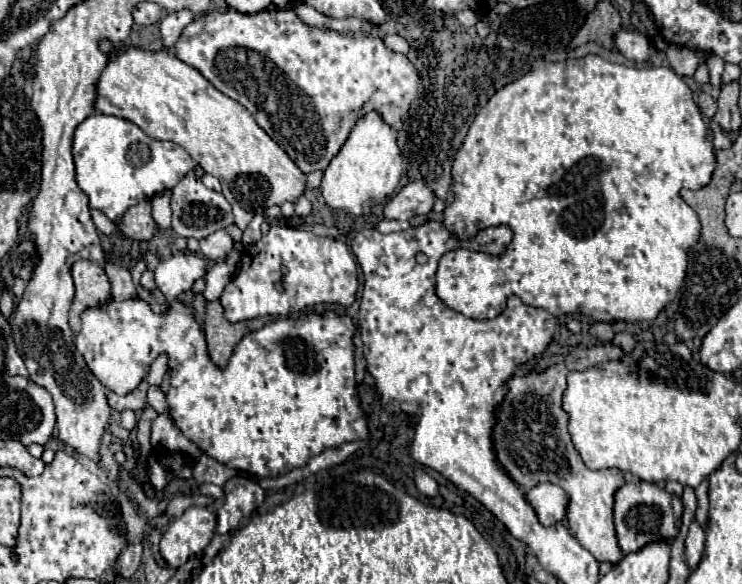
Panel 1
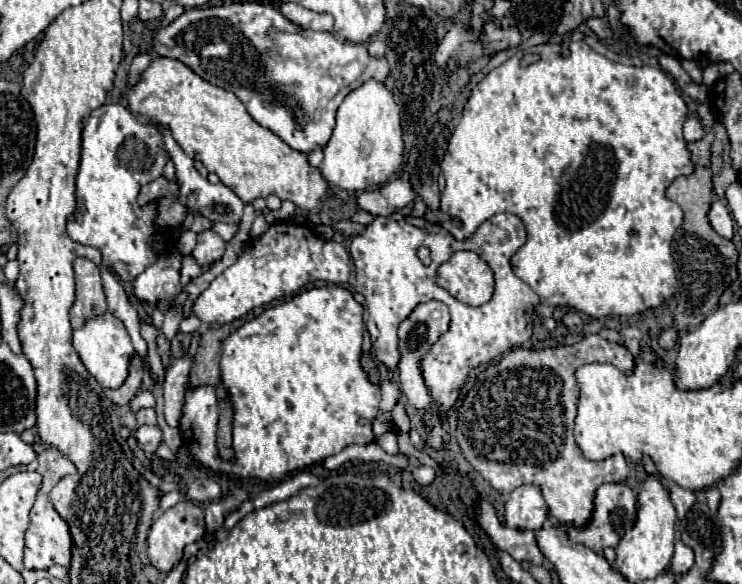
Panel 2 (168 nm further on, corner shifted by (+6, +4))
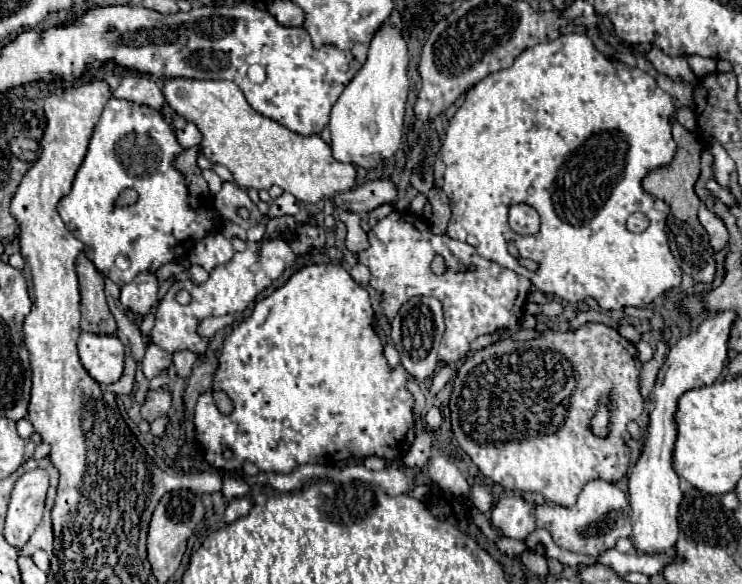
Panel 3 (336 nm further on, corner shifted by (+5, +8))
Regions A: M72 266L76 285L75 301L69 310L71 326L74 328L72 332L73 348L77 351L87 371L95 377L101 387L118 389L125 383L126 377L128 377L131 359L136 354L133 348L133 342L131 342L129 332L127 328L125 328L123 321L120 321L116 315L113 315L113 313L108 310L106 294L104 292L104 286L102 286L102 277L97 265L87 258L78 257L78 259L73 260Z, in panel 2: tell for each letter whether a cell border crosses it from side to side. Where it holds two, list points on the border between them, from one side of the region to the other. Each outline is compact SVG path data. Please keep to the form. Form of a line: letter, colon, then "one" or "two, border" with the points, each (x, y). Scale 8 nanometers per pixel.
A: two, border (108, 310), (101, 314), (90, 316), (74, 329)

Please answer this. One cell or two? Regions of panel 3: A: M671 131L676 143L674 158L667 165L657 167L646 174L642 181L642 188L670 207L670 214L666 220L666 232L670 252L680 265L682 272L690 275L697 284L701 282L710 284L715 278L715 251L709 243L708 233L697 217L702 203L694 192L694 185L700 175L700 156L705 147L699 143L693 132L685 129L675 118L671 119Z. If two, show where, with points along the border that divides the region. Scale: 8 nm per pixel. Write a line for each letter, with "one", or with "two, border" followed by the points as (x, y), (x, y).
A: one

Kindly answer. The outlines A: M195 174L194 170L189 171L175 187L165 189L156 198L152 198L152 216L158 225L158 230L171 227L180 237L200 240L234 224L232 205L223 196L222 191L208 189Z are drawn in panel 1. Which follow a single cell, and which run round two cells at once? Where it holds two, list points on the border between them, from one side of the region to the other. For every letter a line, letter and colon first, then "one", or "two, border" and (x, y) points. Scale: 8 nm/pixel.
A: two, border (172, 189), (169, 202), (171, 226)

